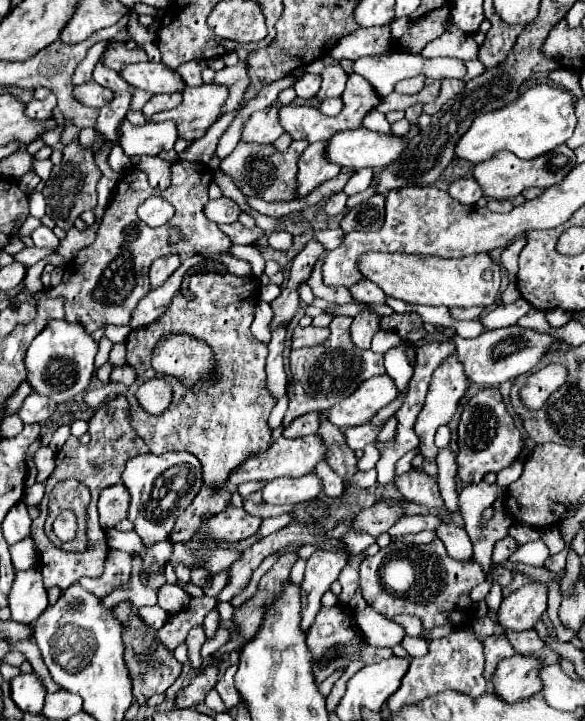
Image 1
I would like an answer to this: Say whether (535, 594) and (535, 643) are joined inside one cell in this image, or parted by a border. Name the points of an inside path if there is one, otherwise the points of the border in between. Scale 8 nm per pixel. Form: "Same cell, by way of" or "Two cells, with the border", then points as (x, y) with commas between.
Two cells, with the border (500, 626), (503, 627), (503, 630), (508, 630), (512, 633), (529, 631), (530, 629), (534, 630)

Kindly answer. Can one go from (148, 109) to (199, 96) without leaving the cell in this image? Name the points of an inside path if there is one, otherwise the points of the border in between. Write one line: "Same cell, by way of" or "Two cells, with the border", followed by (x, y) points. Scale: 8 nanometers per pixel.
Two cells, with the border (152, 120), (155, 114), (158, 114), (162, 111), (174, 109), (174, 107), (178, 107), (178, 105), (180, 105), (180, 103), (183, 101), (183, 94)

